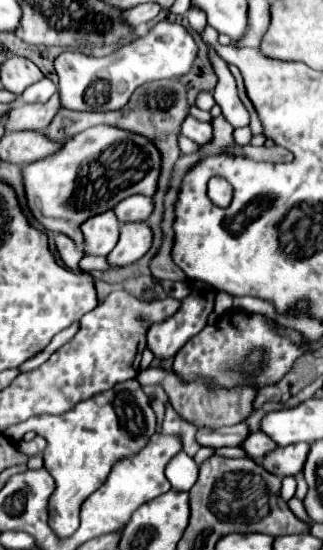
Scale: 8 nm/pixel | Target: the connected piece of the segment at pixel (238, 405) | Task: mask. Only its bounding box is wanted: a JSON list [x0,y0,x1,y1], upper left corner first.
[137,368,255,428]

